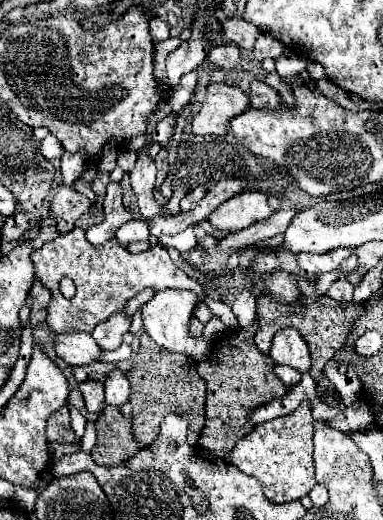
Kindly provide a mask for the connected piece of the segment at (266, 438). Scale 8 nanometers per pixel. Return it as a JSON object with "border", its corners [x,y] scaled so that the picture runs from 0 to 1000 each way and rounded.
{"border":[[[794,771],[757,798],[679,813],[658,833],[648,833],[616,852],[590,887],[616,894],[642,913],[668,917],[689,940],[689,952],[705,963],[715,967],[773,963],[804,952],[809,940],[825,933],[815,890],[815,837],[820,806],[809,798],[809,775]]]}

